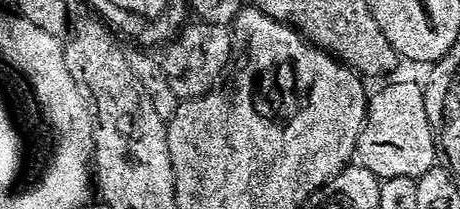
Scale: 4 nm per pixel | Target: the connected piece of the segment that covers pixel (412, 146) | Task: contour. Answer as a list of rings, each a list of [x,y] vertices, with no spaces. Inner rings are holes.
[[[399,80],[396,84],[387,84],[379,93],[374,93],[371,100],[371,115],[365,130],[365,148],[367,144],[367,160],[365,167],[378,176],[380,181],[389,178],[409,178],[423,176],[431,168],[436,167],[440,159],[441,148],[437,143],[437,128],[431,125],[431,112],[427,109],[427,96],[423,88],[415,80]]]

